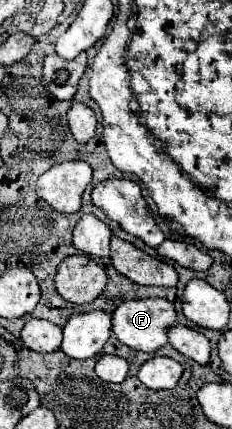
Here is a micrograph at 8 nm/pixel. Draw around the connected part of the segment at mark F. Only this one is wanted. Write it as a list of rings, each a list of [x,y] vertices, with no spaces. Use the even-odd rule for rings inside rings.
[[[129,299],[119,303],[113,313],[113,333],[117,339],[137,351],[153,353],[167,345],[167,331],[177,323],[177,311],[167,299]]]

